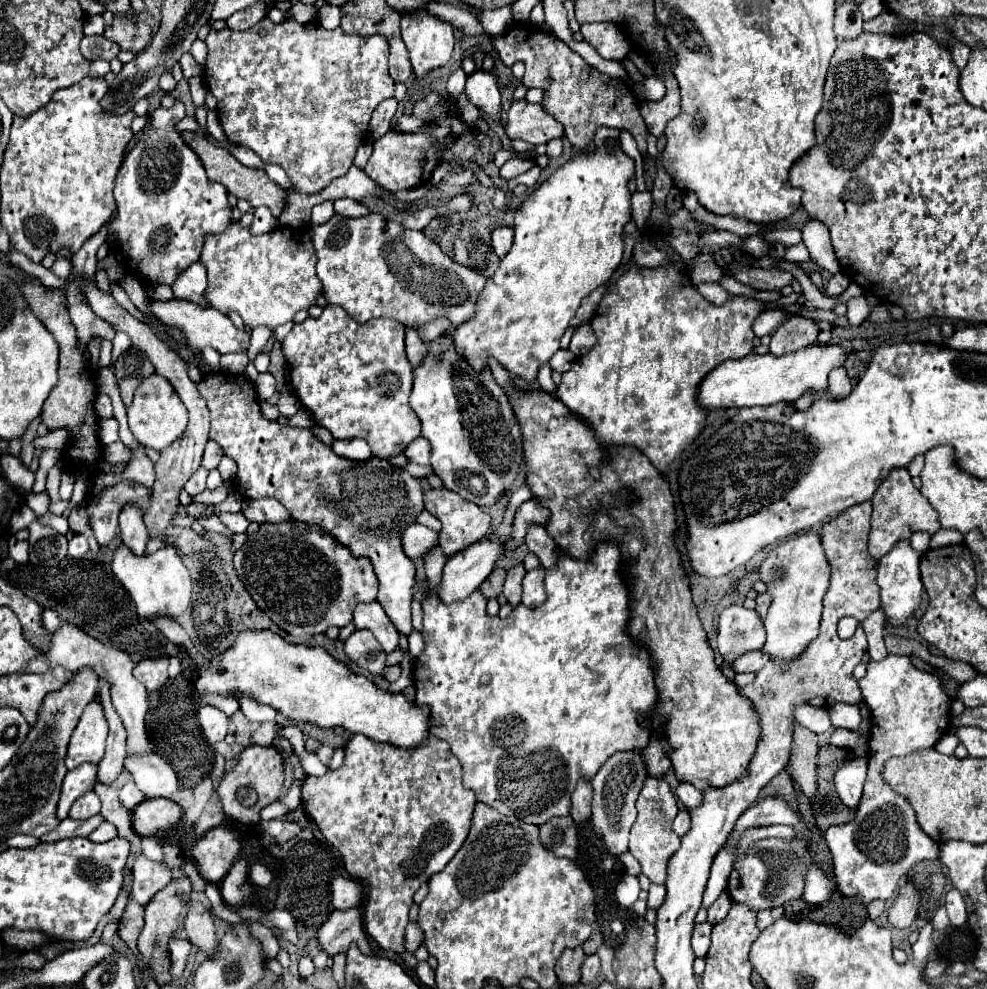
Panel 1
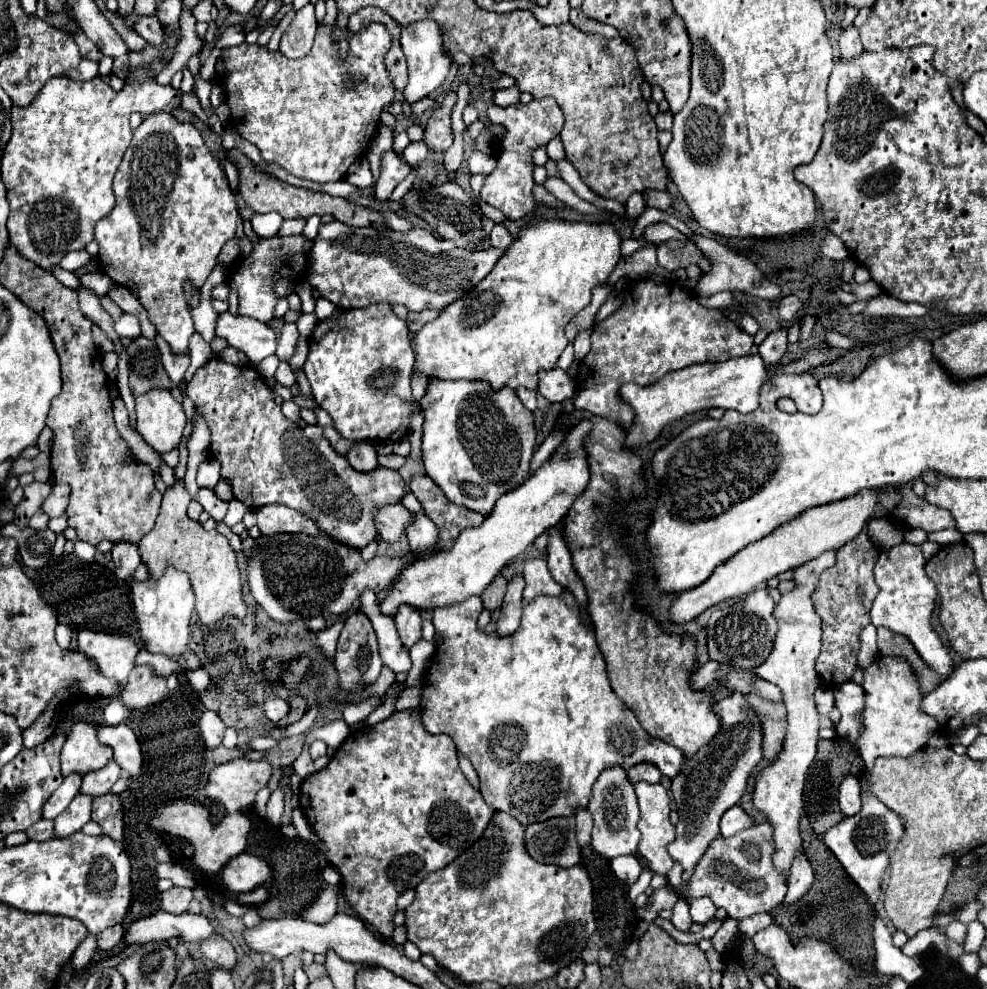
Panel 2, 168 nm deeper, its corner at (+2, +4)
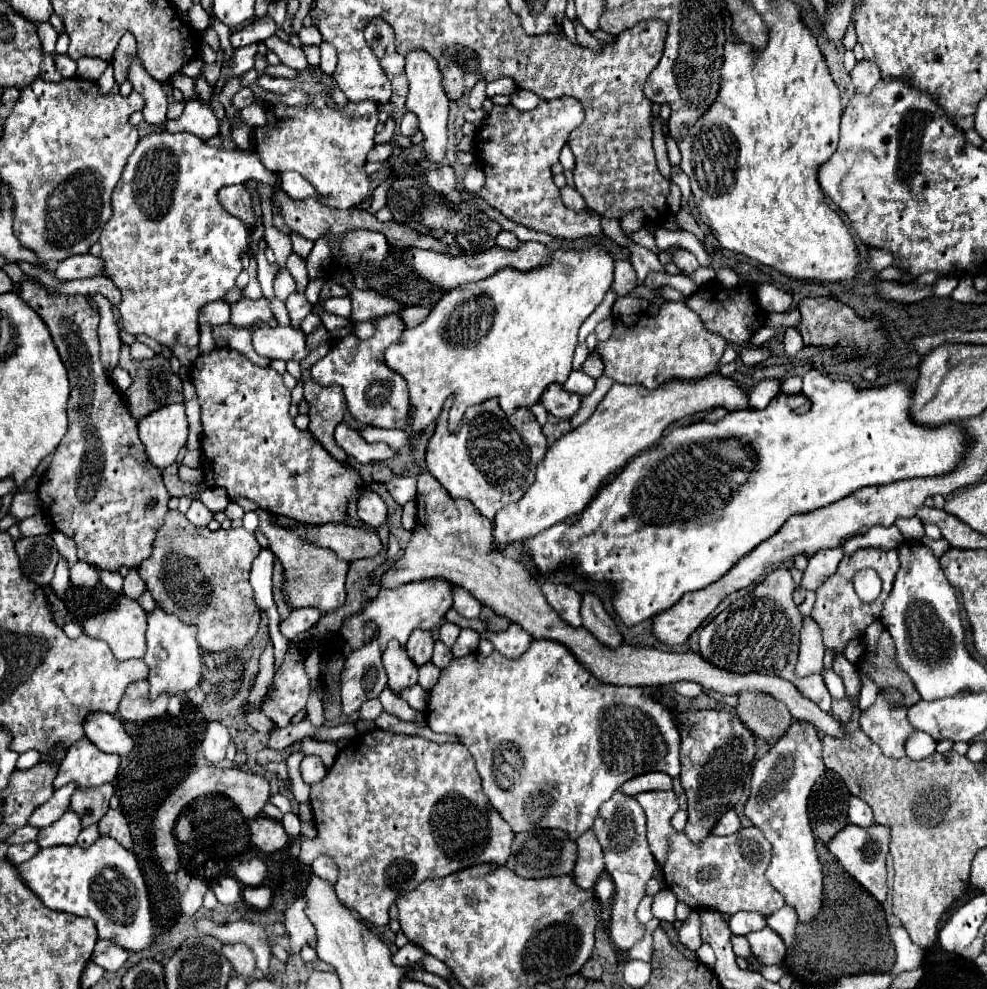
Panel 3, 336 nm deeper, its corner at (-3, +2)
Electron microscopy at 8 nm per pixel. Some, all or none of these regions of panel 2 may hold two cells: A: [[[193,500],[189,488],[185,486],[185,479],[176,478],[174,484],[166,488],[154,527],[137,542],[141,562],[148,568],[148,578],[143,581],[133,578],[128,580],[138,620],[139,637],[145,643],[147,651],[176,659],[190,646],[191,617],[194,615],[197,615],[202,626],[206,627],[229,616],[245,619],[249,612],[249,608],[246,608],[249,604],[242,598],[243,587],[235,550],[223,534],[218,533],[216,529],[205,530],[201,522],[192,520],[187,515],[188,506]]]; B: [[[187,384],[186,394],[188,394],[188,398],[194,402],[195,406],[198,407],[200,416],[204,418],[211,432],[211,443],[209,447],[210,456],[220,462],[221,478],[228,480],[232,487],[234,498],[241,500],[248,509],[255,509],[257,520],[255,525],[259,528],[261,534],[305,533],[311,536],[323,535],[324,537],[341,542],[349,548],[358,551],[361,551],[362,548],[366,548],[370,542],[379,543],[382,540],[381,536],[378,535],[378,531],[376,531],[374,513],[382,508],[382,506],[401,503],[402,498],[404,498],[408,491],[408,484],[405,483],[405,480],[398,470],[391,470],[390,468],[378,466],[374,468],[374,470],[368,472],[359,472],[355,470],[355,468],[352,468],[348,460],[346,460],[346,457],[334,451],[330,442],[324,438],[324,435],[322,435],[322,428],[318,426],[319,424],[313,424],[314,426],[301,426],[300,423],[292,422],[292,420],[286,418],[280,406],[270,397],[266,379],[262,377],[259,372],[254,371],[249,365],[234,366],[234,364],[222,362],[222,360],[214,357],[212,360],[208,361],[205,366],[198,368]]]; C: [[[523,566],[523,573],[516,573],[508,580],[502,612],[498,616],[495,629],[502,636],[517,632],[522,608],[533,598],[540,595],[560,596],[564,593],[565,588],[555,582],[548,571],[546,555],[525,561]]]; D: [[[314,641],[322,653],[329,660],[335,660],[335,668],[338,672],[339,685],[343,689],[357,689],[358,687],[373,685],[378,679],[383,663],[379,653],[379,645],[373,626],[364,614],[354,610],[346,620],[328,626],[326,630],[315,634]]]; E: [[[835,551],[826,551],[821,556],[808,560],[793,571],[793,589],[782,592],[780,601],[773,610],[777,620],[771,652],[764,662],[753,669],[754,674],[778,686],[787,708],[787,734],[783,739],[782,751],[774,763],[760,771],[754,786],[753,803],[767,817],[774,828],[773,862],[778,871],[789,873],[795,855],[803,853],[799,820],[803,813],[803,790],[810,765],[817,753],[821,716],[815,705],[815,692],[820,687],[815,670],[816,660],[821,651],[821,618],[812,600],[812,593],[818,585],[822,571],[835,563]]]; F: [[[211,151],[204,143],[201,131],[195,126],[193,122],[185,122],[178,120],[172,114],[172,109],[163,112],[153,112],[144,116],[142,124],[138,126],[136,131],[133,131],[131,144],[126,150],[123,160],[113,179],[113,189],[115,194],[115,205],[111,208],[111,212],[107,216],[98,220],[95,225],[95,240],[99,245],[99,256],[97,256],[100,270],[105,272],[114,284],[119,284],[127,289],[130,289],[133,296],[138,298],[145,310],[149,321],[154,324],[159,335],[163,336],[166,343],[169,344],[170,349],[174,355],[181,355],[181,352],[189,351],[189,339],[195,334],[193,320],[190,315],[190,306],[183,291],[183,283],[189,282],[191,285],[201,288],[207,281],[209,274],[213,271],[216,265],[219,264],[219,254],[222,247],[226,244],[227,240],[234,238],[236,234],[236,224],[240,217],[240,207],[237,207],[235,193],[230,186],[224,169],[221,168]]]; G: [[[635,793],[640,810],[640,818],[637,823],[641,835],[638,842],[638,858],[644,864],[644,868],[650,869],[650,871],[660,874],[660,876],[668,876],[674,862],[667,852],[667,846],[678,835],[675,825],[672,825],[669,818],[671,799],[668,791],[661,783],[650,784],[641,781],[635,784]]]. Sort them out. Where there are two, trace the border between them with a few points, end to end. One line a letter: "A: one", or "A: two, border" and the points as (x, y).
A: two, border (149, 575), (156, 578), (169, 565), (183, 572), (189, 578), (193, 590), (195, 614)
B: two, border (255, 509), (267, 503), (287, 505), (305, 514), (327, 536)
C: two, border (523, 573), (522, 602), (524, 604)
D: two, border (345, 620), (337, 638), (337, 648), (333, 659)
E: one
F: one
G: one

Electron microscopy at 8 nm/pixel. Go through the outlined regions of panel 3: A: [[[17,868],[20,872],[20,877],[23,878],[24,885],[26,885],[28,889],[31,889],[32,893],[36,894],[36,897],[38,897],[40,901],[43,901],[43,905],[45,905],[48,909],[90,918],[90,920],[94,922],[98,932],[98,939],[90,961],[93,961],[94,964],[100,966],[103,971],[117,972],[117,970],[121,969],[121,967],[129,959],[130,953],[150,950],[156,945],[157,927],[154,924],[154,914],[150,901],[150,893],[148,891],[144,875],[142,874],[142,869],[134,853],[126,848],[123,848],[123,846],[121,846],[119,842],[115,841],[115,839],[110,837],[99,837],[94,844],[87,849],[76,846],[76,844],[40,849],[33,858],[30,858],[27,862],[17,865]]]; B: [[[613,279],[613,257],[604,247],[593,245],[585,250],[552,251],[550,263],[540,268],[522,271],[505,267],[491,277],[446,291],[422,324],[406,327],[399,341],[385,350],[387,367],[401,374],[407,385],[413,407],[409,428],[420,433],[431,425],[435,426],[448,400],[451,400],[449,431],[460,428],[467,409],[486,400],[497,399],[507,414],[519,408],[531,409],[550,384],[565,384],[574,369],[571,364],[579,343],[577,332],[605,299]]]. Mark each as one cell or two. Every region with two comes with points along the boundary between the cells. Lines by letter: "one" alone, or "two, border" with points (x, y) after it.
A: two, border (98, 939), (107, 939), (124, 948), (129, 953)
B: one

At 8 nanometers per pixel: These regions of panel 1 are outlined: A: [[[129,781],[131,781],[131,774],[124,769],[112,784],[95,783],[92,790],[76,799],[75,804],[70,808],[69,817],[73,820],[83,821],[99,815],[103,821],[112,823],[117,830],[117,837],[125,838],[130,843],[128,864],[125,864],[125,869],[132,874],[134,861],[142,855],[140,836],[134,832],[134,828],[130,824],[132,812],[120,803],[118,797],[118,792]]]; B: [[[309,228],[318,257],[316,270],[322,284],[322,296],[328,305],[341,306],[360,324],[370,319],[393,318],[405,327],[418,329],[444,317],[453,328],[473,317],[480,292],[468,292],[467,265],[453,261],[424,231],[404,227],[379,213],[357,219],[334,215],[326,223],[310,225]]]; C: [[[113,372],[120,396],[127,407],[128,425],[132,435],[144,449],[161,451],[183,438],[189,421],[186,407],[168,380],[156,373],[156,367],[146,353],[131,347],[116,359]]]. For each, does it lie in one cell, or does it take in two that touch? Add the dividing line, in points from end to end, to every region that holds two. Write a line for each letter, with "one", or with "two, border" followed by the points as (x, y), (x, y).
A: two, border (93, 788), (100, 801), (99, 814)
B: one
C: two, border (155, 373), (146, 378), (137, 387), (129, 407)

